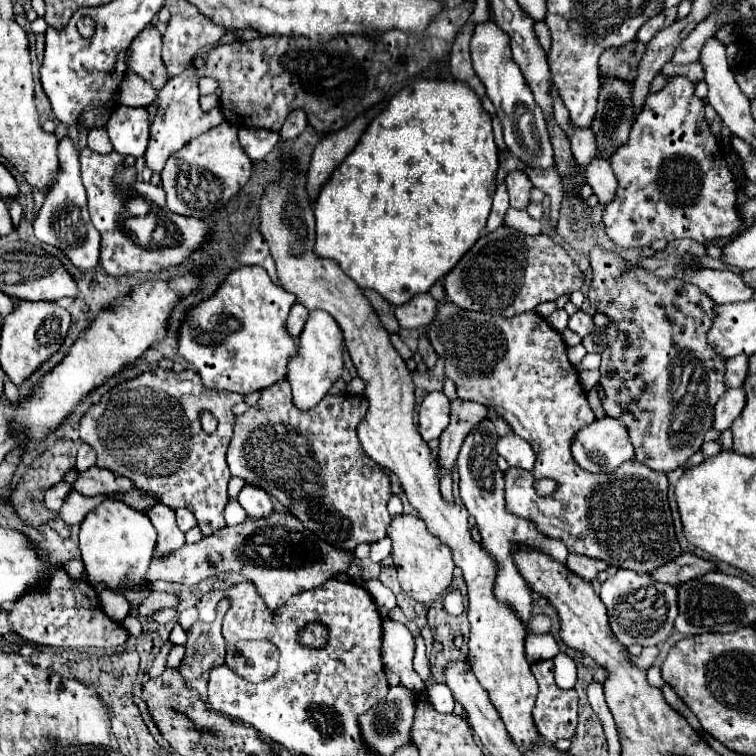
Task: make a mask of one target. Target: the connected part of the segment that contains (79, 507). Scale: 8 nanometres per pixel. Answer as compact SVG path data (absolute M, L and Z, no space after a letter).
M69 491L71 495L65 497L65 505L59 509L59 517L69 523L69 525L77 525L85 519L85 515L97 507L105 497L83 497L77 491Z

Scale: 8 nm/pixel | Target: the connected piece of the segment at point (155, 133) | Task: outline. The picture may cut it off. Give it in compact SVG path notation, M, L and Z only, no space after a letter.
M189 73L189 77L169 79L165 89L159 91L159 111L157 111L157 117L151 125L151 141L149 141L149 147L145 153L145 165L153 173L161 173L167 159L175 151L179 151L183 145L187 145L187 141L207 133L209 129L217 127L223 121L225 121L225 117L219 109L203 111L199 107L199 87L197 87L197 77L193 73Z

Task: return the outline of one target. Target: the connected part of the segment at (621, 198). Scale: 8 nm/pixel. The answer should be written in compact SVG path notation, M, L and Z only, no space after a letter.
M671 77L663 91L647 97L643 113L635 119L627 143L619 147L613 157L609 157L619 185L613 201L603 207L603 225L609 239L617 247L645 247L657 239L673 241L681 237L705 243L727 237L727 231L731 237L739 227L739 213L735 209L735 181L703 115L703 101L693 95L693 83L685 77Z

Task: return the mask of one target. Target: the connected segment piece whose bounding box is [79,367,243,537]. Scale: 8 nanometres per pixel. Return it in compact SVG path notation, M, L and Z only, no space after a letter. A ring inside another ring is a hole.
M155 367L141 373L135 379L129 379L111 387L101 397L101 401L91 405L91 409L81 417L79 433L81 433L81 441L89 443L97 451L97 467L105 467L117 475L129 477L135 489L155 495L159 503L173 510L176 510L176 505L187 507L195 515L203 537L207 537L225 527L223 509L229 501L227 483L231 479L231 473L225 463L225 453L227 453L227 445L231 441L231 433L235 425L235 415L231 407L241 401L243 401L243 395L239 393L213 391L203 387L201 377L195 371L175 373L175 371L165 371ZM201 409L209 409L211 413L215 413L219 421L217 431L211 435L207 435L201 429L201 423L199 423Z

